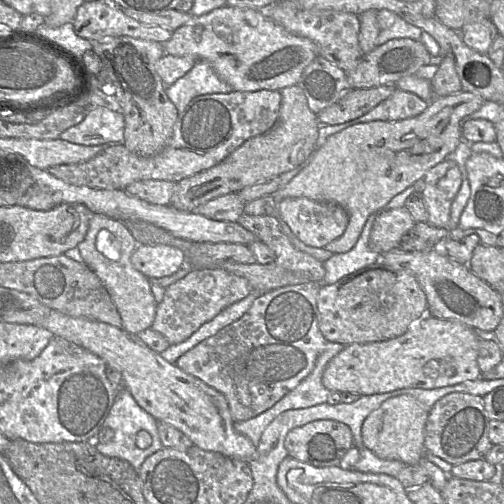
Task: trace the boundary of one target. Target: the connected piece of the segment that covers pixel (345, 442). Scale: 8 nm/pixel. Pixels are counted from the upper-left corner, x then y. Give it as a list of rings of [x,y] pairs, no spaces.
[[[316,420],[293,428],[284,442],[289,456],[315,467],[339,466],[344,455],[354,446],[351,429],[335,420]]]

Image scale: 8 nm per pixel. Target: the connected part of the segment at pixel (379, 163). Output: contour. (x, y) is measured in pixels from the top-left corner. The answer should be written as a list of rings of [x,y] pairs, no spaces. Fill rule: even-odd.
[[[462,90],[456,94],[434,97],[426,110],[414,117],[397,121],[375,120],[351,125],[330,135],[318,149],[314,159],[272,195],[276,195],[279,202],[287,197],[306,197],[316,201],[331,202],[344,208],[348,213],[345,232],[324,248],[333,254],[346,253],[357,243],[371,214],[384,208],[395,195],[423,178],[431,167],[446,159],[457,148],[462,141],[463,119],[477,111],[484,102],[481,96]]]

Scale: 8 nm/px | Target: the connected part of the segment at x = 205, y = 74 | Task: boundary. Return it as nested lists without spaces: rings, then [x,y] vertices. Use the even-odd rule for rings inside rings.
[[[197,60],[184,76],[166,86],[166,94],[178,112],[183,111],[194,97],[232,91],[234,89],[220,79],[212,66],[203,60]]]

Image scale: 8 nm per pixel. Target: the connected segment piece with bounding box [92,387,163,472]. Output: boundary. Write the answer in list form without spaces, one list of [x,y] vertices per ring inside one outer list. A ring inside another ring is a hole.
[[[122,387],[103,422],[103,427],[110,428],[114,431],[114,437],[106,443],[100,443],[95,441],[95,439],[92,442],[95,443],[97,451],[102,455],[125,460],[138,472],[147,457],[163,448],[158,434],[158,423],[159,421],[157,419],[147,413],[136,402],[130,391]],[[141,430],[149,432],[152,437],[152,443],[146,449],[140,449],[135,444],[136,434]]]

